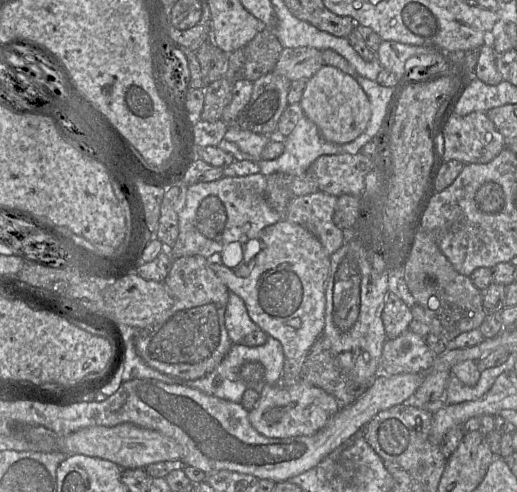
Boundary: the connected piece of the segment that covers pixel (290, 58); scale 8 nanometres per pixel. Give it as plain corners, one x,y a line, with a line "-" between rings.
313,47
283,48
273,71
289,81
308,80
323,65
322,50

